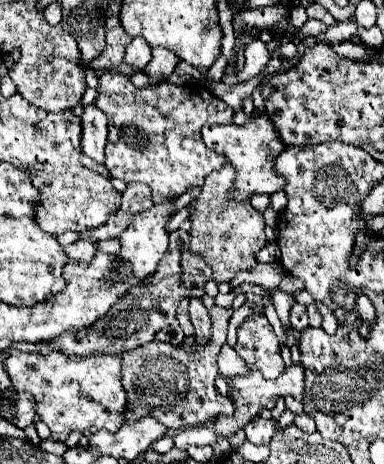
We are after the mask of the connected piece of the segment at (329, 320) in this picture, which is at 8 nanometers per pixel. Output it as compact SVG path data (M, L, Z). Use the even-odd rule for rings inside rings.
M315 302L315 306L317 306L319 314L323 316L323 324L321 324L321 328L323 328L327 334L333 334L333 332L337 330L337 326L339 326L337 316L335 316L335 314L325 306L325 304L321 304L321 302Z

